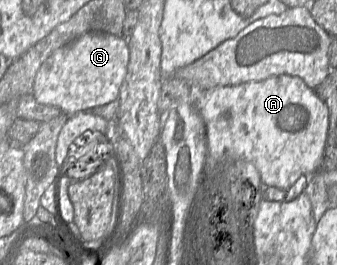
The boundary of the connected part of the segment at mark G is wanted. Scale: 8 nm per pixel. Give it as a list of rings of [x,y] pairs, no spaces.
[[[91,32],[56,50],[38,70],[31,95],[41,104],[74,115],[119,98],[127,73],[130,50],[127,38],[109,33]]]

